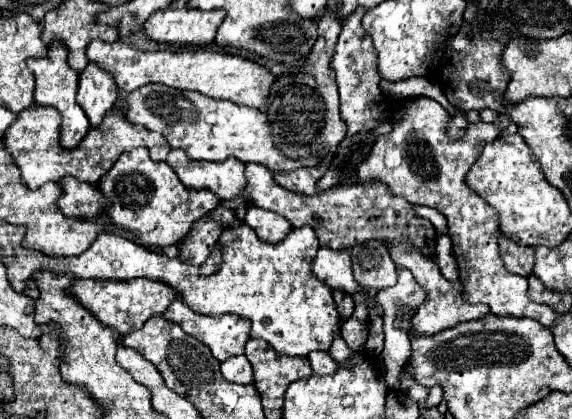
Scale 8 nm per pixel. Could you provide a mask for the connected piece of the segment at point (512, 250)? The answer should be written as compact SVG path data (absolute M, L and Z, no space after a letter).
M499 236L499 252L503 258L503 264L509 272L519 276L529 276L531 268L535 264L535 248L521 246L505 236Z

